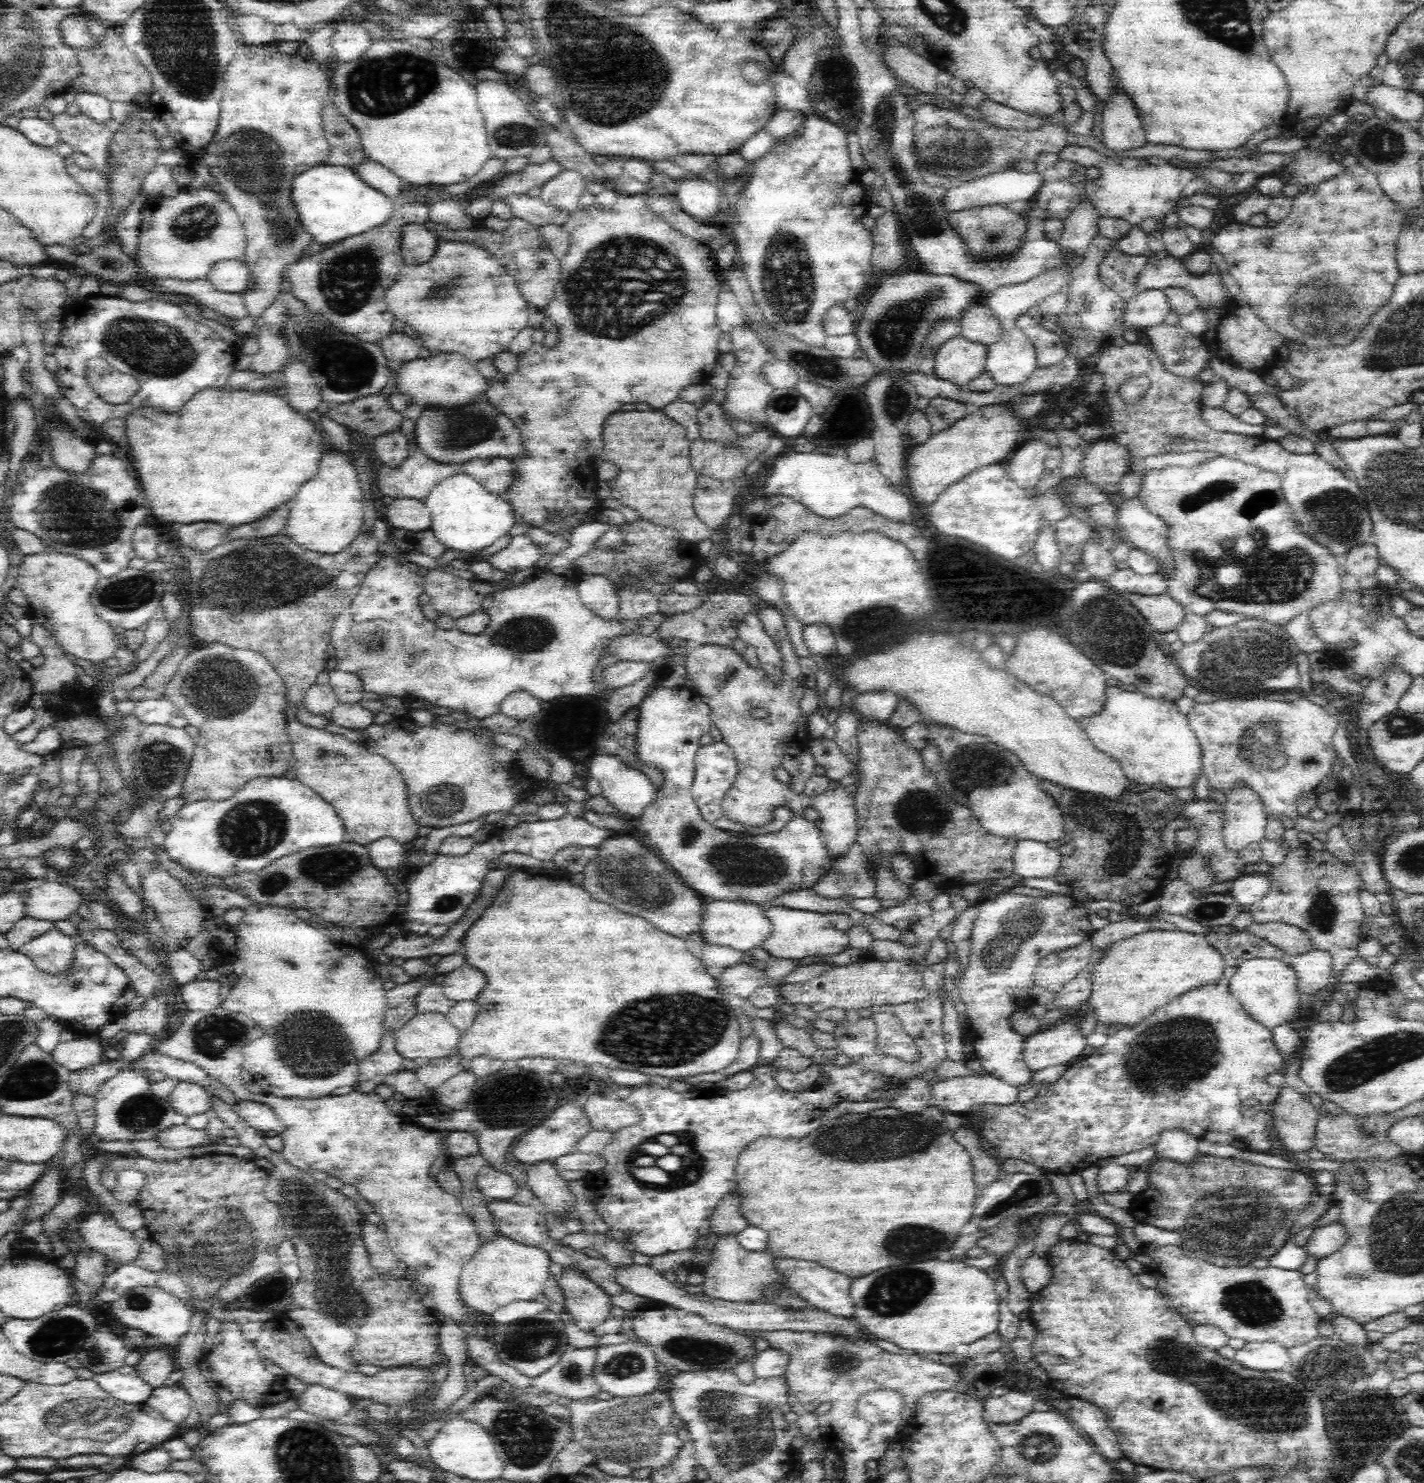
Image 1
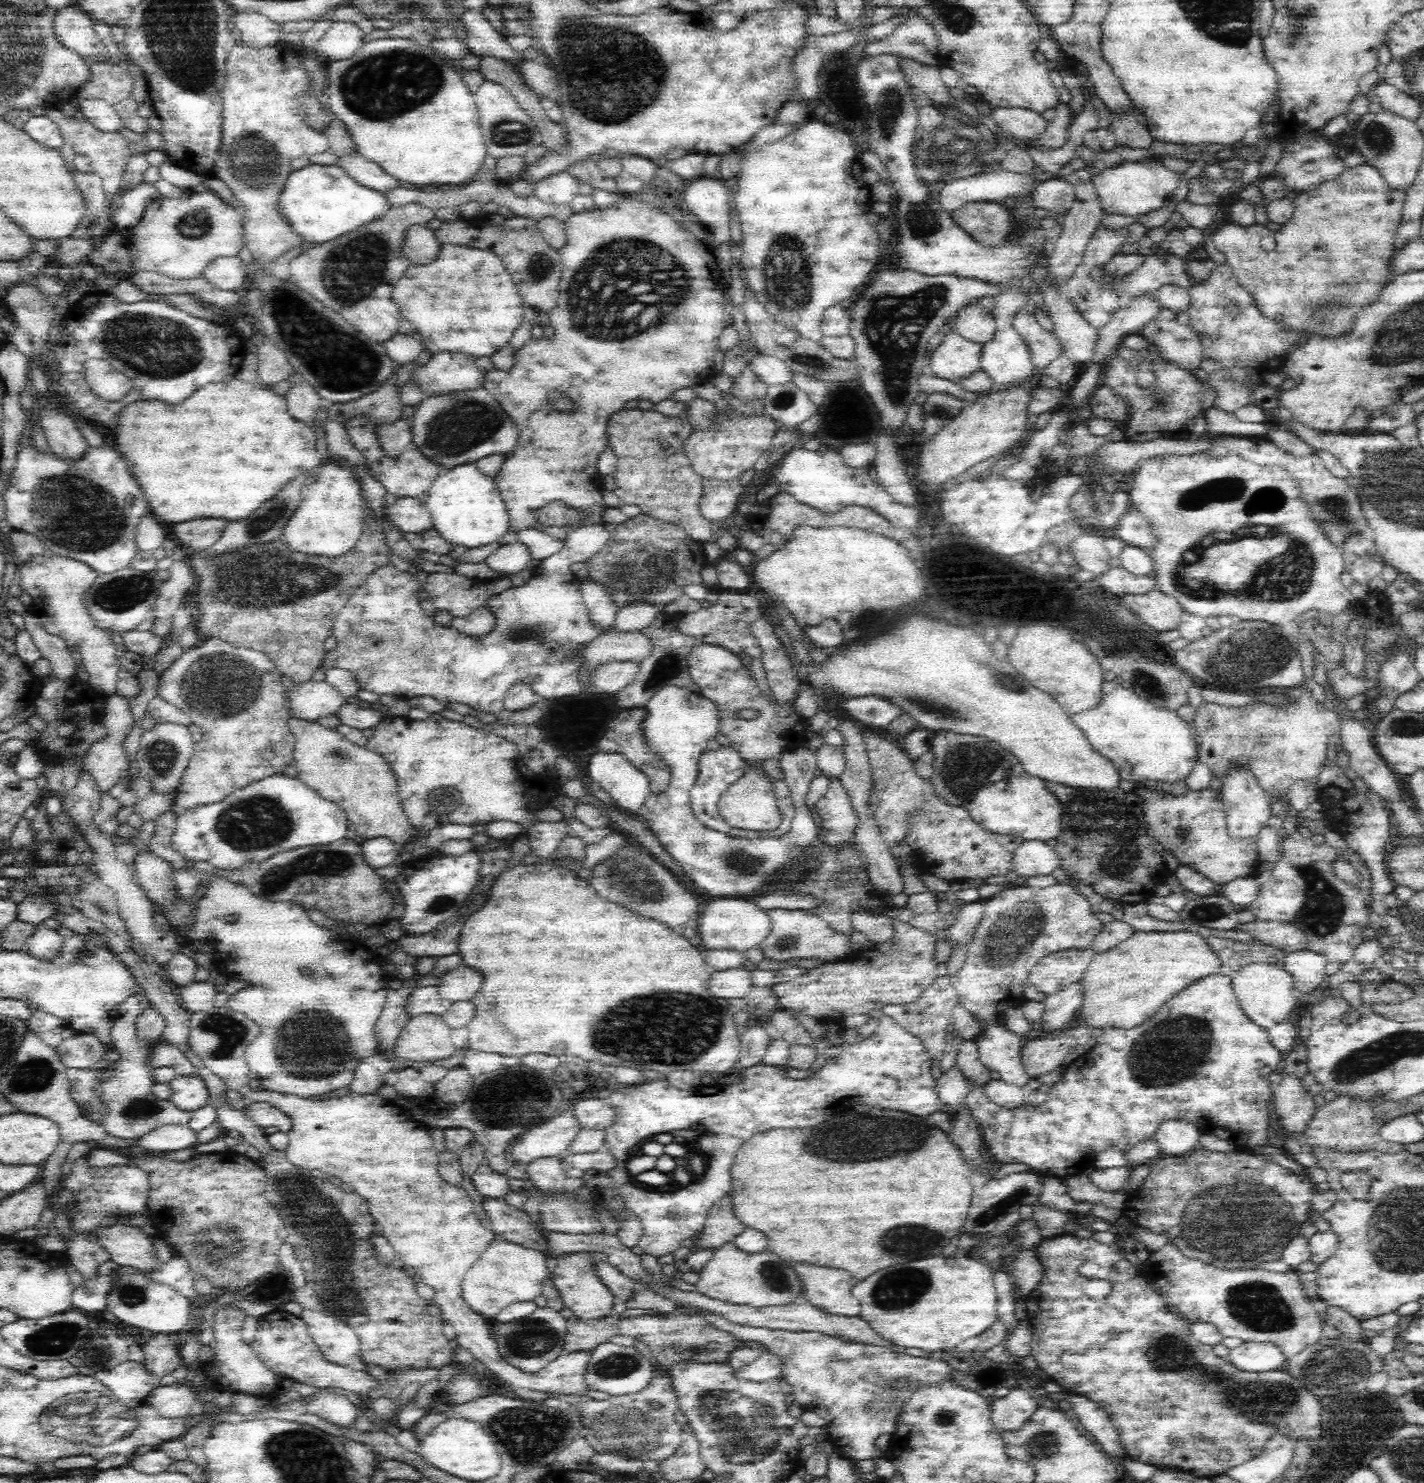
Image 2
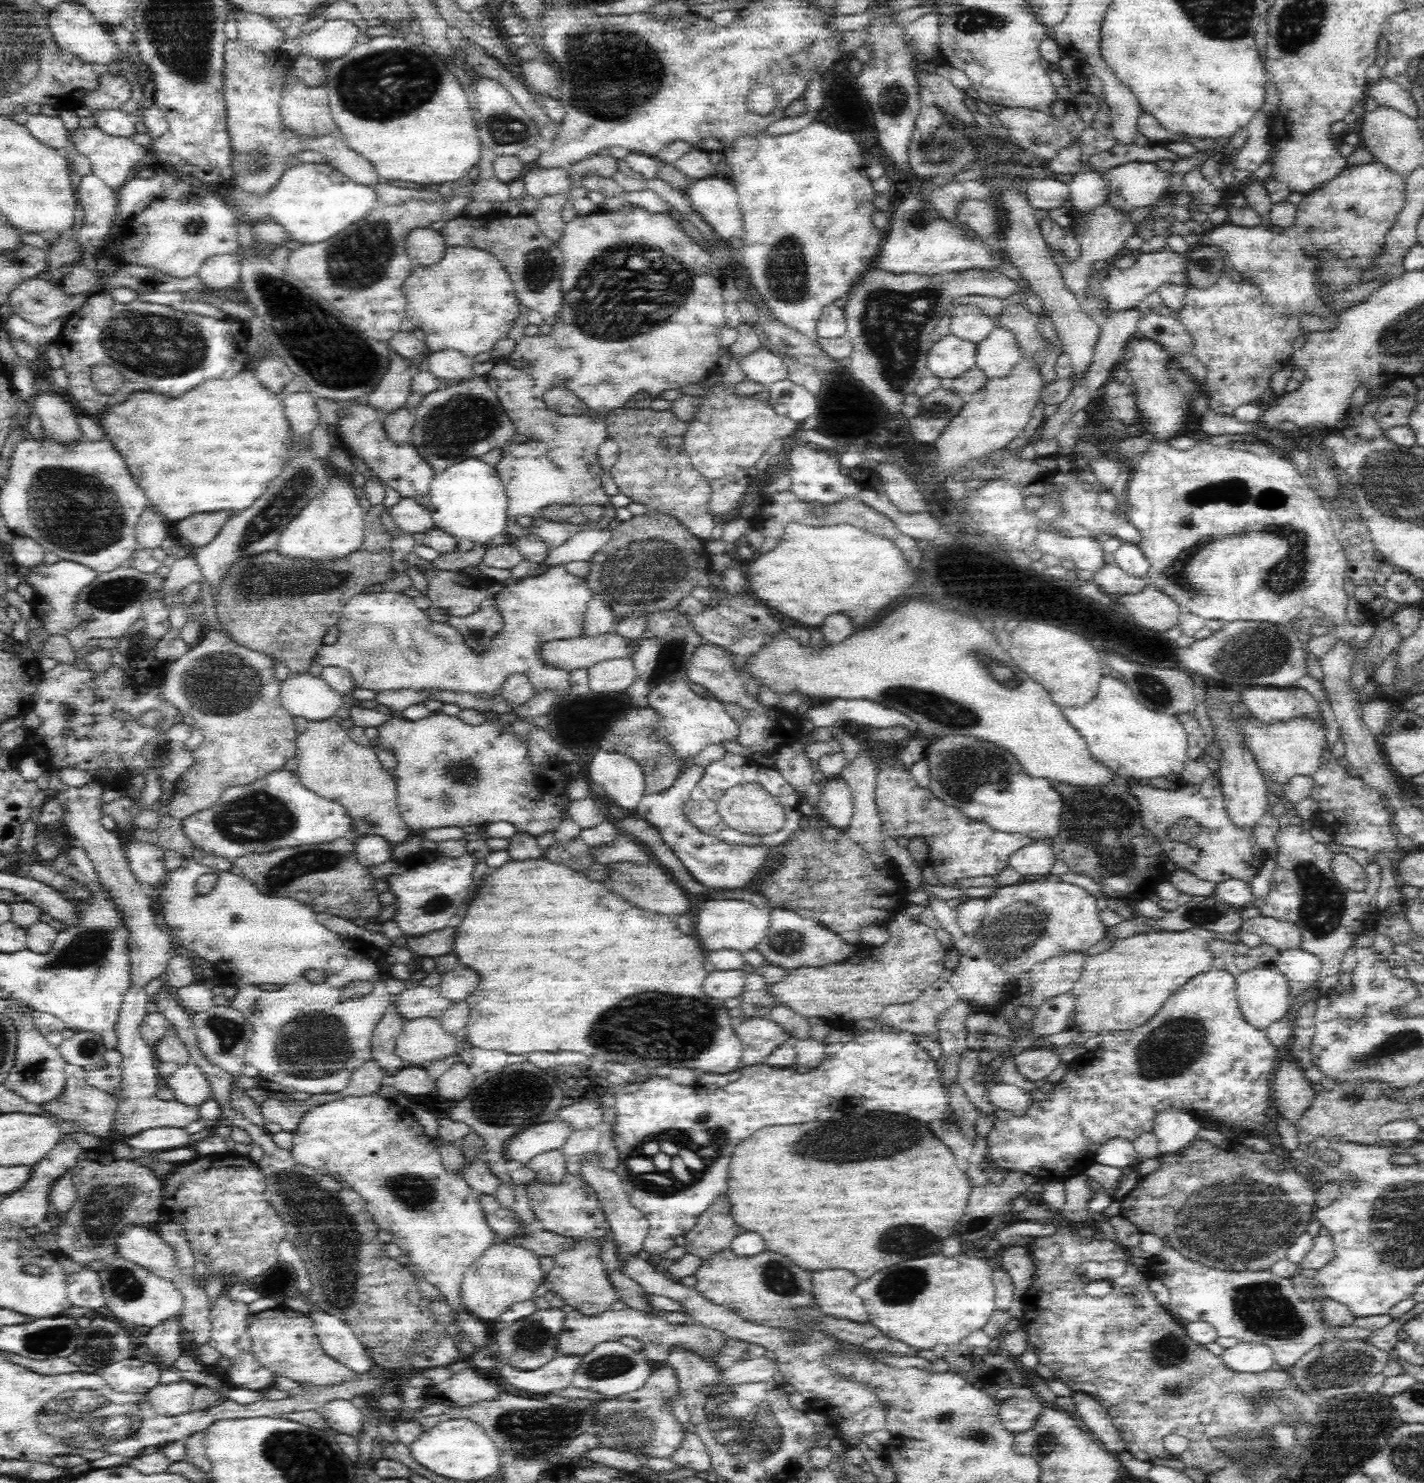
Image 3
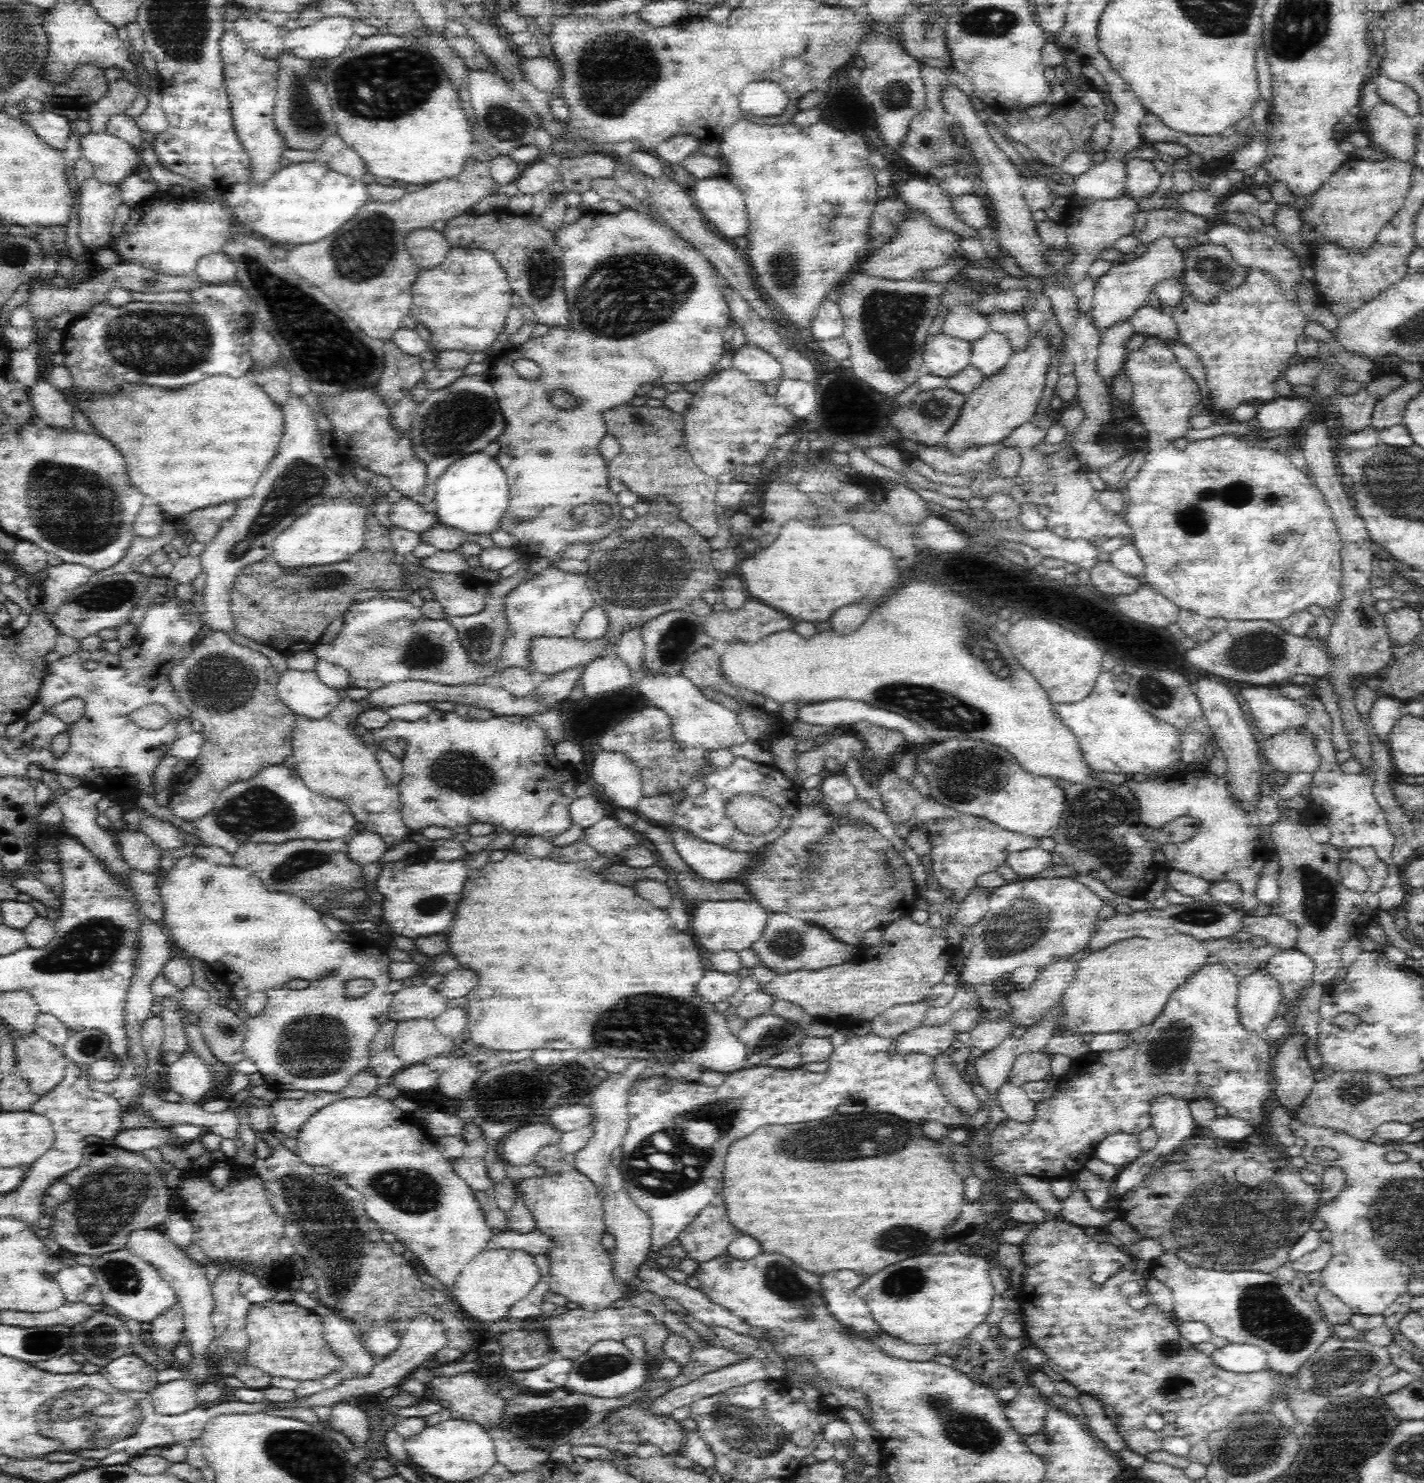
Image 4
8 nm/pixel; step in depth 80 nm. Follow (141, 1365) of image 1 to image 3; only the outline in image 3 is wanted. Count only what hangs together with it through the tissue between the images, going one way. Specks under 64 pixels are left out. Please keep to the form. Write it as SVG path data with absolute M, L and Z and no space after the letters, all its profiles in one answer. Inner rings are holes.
M179 1320L166 1321L162 1325L150 1329L145 1345L154 1357L154 1365L163 1370L175 1366L178 1357L182 1354L182 1340L180 1339L181 1325Z

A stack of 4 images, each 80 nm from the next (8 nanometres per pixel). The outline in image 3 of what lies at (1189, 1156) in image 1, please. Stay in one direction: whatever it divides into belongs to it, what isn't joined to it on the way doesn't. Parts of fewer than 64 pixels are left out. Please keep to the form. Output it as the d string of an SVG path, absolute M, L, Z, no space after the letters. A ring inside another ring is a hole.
M1178 1109L1160 1111L1152 1133L1157 1138L1159 1156L1173 1155L1187 1149L1198 1139L1201 1125L1192 1114Z

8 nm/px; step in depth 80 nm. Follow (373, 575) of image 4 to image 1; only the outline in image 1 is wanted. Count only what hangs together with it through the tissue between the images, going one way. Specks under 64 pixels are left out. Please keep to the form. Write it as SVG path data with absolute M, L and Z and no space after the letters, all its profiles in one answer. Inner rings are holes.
M372 532L359 533L348 546L334 554L324 554L308 550L296 544L288 535L282 535L281 533L273 534L270 538L236 538L236 540L225 540L206 554L200 554L192 550L192 548L180 544L177 546L177 549L179 554L186 560L185 571L187 581L183 595L189 624L187 631L193 636L197 646L220 643L234 650L251 650L262 655L280 675L284 683L284 699L295 706L303 704L302 702L308 689L317 683L319 674L325 670L326 662L329 659L327 650L330 644L331 628L335 618L339 617L352 604L359 591L358 586L360 582L362 582L365 575L378 561L379 557L376 548L378 548L378 541L376 541Z

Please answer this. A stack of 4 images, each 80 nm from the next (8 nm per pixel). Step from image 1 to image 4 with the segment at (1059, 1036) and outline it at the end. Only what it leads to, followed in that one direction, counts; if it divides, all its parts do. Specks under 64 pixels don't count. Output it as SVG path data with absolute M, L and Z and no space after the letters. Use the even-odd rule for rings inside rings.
M1030 1052L1022 1054L1014 1060L1009 1078L1010 1083L1020 1086L1024 1082L1036 1082L1044 1080L1051 1074L1050 1064L1052 1059L1050 1055L1044 1052Z

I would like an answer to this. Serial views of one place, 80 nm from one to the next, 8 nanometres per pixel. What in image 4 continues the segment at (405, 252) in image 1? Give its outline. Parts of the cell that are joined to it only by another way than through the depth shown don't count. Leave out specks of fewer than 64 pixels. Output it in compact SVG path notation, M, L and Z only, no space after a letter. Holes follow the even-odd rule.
M424 228L413 231L406 238L404 247L411 255L415 266L426 270L438 266L448 256L452 246L441 232Z

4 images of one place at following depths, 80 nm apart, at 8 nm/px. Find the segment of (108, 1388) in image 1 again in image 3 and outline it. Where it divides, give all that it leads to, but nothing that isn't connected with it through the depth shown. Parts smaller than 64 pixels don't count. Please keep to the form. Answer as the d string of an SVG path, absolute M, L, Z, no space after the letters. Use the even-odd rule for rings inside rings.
M130 1357L104 1367L96 1372L100 1375L113 1392L125 1394L148 1395L150 1390L159 1386L160 1369L151 1362Z

